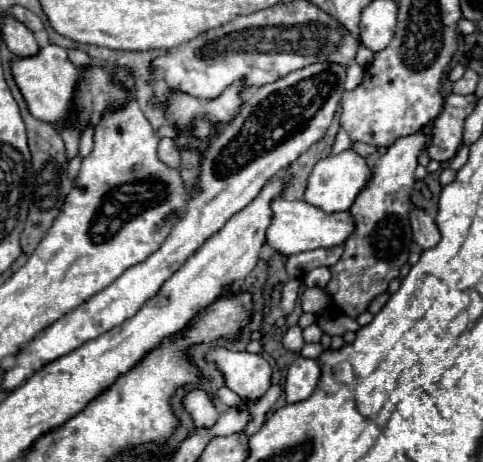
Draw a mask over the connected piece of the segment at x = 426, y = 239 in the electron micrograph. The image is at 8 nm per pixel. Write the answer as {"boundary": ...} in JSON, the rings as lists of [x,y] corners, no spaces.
{"boundary":[[[421,208],[411,210],[411,228],[413,228],[415,242],[423,250],[433,248],[441,240],[441,234],[439,234],[439,228],[435,226],[435,220]]]}

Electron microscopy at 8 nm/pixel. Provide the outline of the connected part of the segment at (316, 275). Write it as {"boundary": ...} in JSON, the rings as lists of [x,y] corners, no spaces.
{"boundary":[[[321,266],[321,268],[315,268],[315,270],[311,270],[309,274],[305,274],[303,280],[301,280],[301,284],[303,284],[305,288],[313,288],[313,286],[323,288],[323,286],[329,282],[329,278],[331,278],[329,268]]]}

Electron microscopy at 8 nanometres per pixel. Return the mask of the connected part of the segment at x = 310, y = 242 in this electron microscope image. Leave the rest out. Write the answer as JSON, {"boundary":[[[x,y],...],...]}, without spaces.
{"boundary":[[[275,198],[271,202],[273,210],[273,220],[267,228],[267,242],[273,250],[277,250],[281,256],[291,256],[315,248],[333,248],[343,244],[349,234],[353,232],[353,218],[349,212],[337,212],[337,214],[325,214],[315,206],[309,206],[307,202],[301,200],[285,200],[285,198]]]}

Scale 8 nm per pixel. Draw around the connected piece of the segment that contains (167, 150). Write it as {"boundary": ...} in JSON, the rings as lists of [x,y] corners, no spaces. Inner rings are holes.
{"boundary":[[[161,138],[161,142],[159,142],[159,158],[171,168],[181,166],[181,154],[179,154],[179,148],[177,148],[173,138]]]}

